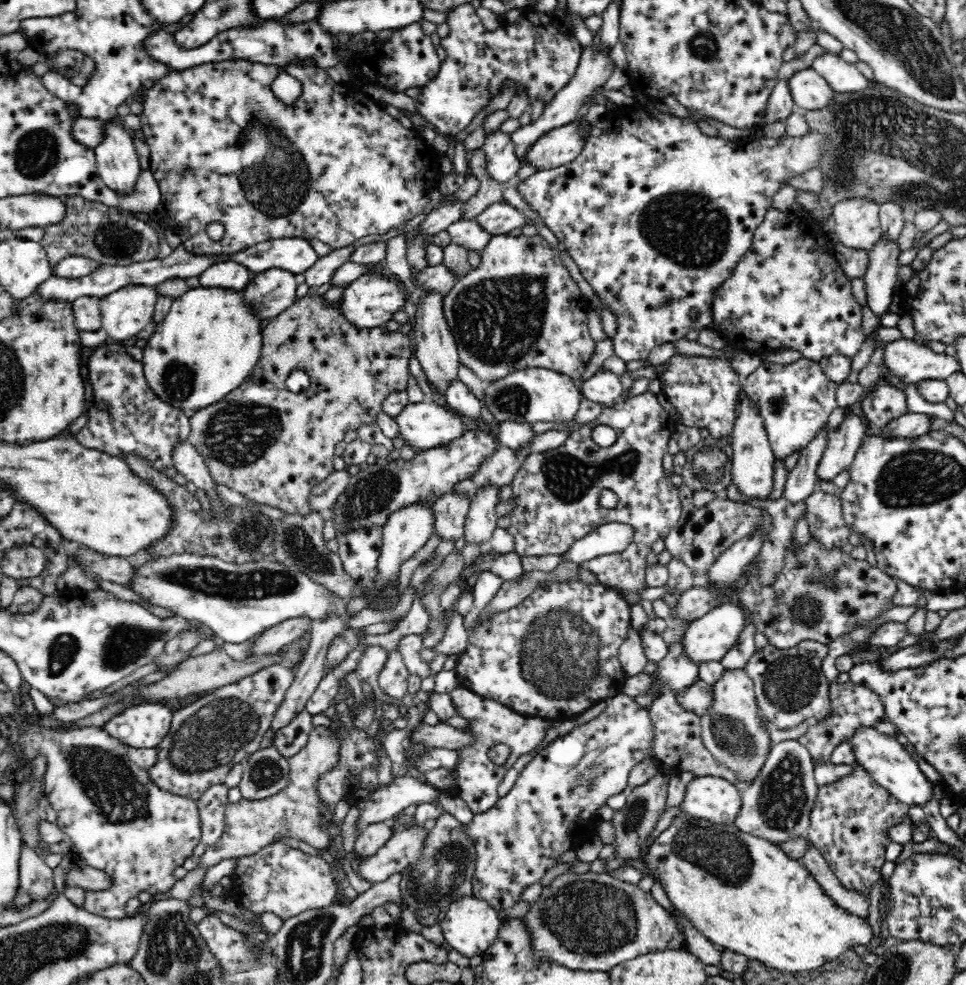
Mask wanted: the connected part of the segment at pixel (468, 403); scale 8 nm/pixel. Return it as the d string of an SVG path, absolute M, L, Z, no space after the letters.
M456 378L446 390L445 402L447 407L454 412L464 415L464 418L474 427L480 427L481 402L476 398L474 392Z

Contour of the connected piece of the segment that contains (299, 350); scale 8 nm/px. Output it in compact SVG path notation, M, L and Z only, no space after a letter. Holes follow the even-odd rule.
M313 290L311 293L303 298L296 299L284 312L275 316L268 326L263 329L263 345L258 360L257 366L254 371L246 377L245 384L235 389L233 393L229 393L222 401L216 402L211 406L206 406L202 410L198 410L193 416L189 418L191 429L189 437L187 438L196 451L201 454L207 468L209 469L212 479L222 485L228 486L236 492L240 492L243 496L259 504L268 504L274 508L280 508L287 513L296 513L305 516L312 512L310 501L308 498L310 492L316 484L320 484L322 480L326 479L330 474L335 472L333 461L335 460L334 447L348 430L358 430L364 424L376 424L378 414L383 411L381 403L392 392L406 391L408 387L408 378L411 373L409 372L409 363L412 358L412 344L410 338L402 334L402 332L390 332L386 326L376 328L360 328L353 326L342 313L340 309L340 300L329 302L322 298L322 291ZM294 370L304 371L310 378L310 387L307 390L302 390L298 394L290 392L286 386L286 378Z

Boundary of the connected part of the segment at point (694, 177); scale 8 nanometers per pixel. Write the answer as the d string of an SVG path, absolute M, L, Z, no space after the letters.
M643 106L613 107L606 111L600 120L592 122L592 129L585 140L584 148L572 162L550 170L536 171L526 180L518 180L516 185L520 195L527 200L532 209L538 212L544 224L554 232L561 248L570 254L582 276L591 284L606 308L618 319L618 333L610 338L614 345L614 356L625 363L648 361L651 350L656 346L675 343L676 340L685 338L693 329L702 330L710 327L715 294L720 285L730 278L738 261L748 252L752 244L753 232L771 209L772 196L787 184L786 178L800 176L820 166L820 158L822 158L822 152L826 150L824 147L826 142L828 137L824 137L822 133L812 133L810 130L799 137L790 137L785 134L783 138L774 139L763 137L760 132L756 132L755 135L749 135L746 138L730 140L702 133L698 124L690 119L679 119L658 110L647 112Z

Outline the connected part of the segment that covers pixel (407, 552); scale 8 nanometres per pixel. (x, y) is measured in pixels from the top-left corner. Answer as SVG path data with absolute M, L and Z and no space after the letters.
M414 503L393 512L381 527L382 545L380 560L378 560L378 574L376 581L391 581L398 579L400 566L412 558L420 548L426 546L434 534L434 509L432 503Z

